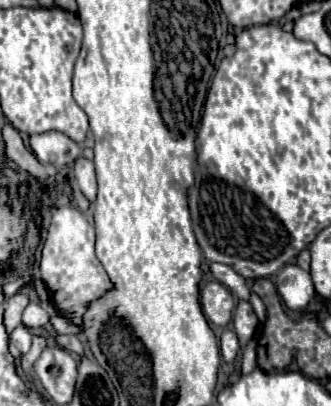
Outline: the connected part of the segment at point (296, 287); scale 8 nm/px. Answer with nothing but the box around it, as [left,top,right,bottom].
[276,264,314,310]

